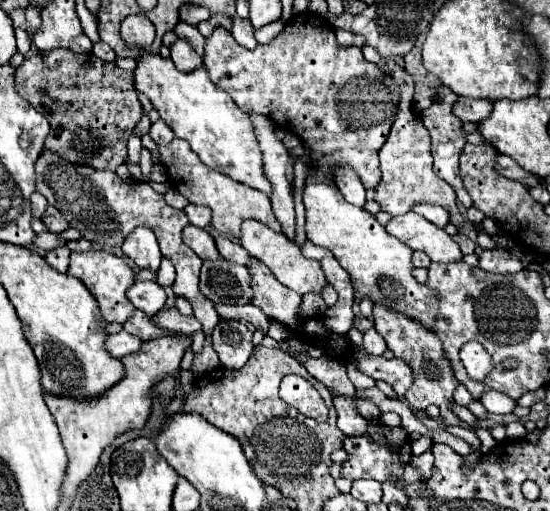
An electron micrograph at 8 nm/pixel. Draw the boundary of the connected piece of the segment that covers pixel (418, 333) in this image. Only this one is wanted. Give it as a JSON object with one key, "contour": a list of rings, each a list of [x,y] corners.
{"contour":[[[373,305],[373,321],[375,321],[377,333],[385,339],[387,347],[395,353],[395,357],[403,359],[413,369],[415,383],[405,393],[405,399],[409,401],[409,405],[415,407],[415,411],[425,411],[427,405],[435,403],[437,407],[441,407],[441,421],[445,425],[461,425],[461,419],[453,415],[451,409],[447,407],[447,403],[453,399],[457,379],[453,375],[453,369],[449,365],[449,359],[443,353],[443,347],[437,335],[429,333],[429,329],[423,327],[419,321],[413,321],[413,317],[405,313],[397,313],[393,309],[381,309],[379,305]]]}

